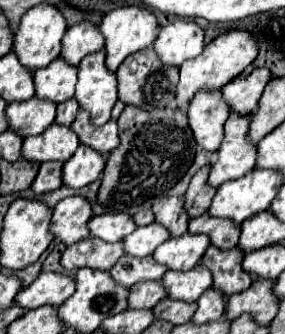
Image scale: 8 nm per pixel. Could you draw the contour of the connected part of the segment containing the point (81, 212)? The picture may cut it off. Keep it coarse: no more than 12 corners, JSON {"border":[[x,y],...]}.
{"border":[[66,197],[52,211],[58,243],[90,235],[92,209],[84,197]]}

